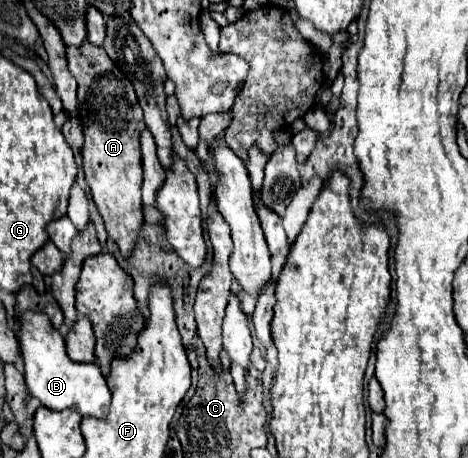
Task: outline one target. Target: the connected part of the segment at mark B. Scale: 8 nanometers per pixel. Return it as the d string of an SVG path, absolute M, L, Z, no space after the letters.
M26 312L26 316L22 316L20 320L20 350L24 356L24 378L26 378L26 386L30 396L38 398L42 402L42 406L50 408L50 410L66 410L66 408L74 408L80 416L94 416L94 418L106 418L108 410L110 410L110 390L106 386L106 378L102 376L100 368L96 364L78 364L72 362L66 356L66 348L64 348L64 338L60 336L60 332L56 328L52 328L50 320L46 314L42 312Z

